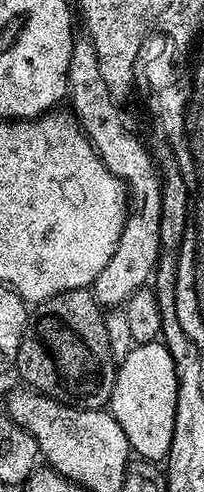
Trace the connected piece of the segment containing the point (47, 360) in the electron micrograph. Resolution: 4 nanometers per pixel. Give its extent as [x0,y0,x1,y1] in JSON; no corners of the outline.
[16,290,116,409]

